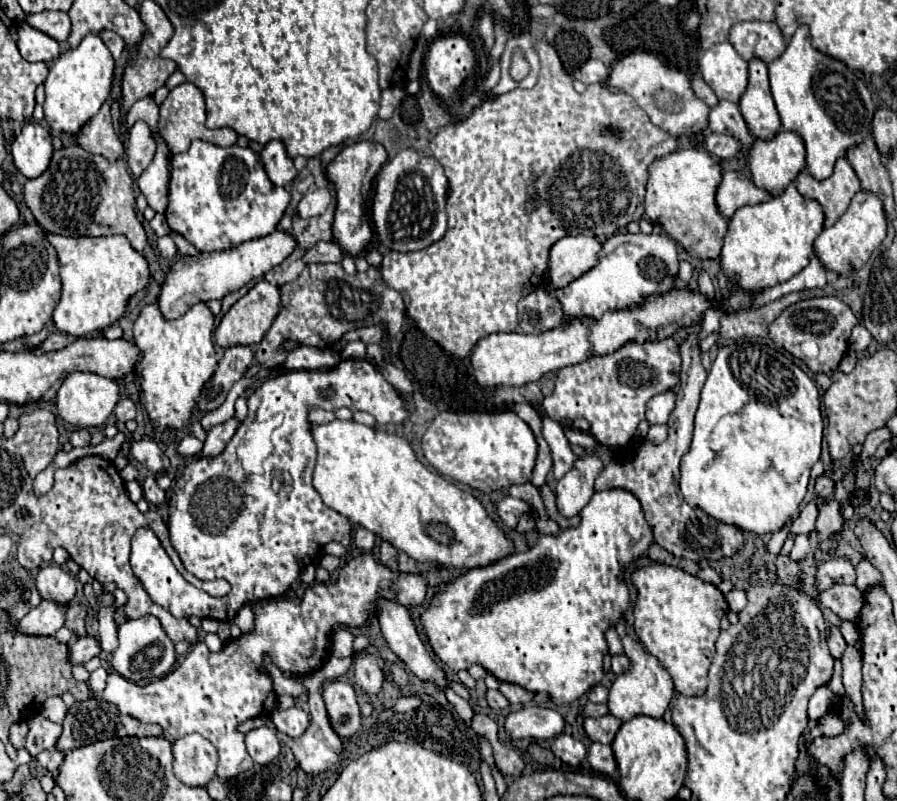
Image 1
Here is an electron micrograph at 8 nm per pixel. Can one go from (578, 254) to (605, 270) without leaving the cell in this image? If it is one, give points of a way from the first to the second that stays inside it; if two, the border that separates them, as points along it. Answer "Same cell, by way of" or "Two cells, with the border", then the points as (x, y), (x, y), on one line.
Two cells, with the border (553, 289), (567, 287), (572, 281), (576, 281), (578, 277), (588, 273), (592, 267), (598, 264), (603, 245), (602, 239)

